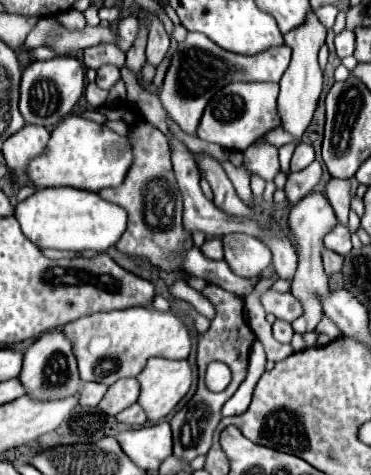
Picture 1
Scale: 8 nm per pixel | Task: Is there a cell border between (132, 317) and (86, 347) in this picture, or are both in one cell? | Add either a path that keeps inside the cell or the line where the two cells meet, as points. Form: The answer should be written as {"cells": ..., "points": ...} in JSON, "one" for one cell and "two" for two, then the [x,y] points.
{"cells":"one","points":[[86,337]]}

